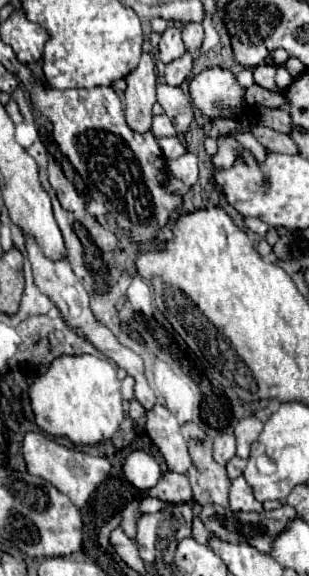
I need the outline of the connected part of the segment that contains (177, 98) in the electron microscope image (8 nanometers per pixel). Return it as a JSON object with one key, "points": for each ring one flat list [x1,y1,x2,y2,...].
{"points":[[159,83,157,101,165,109,171,123,175,125,179,141,185,145,185,131,189,129,189,125,193,121,193,107,191,107,187,93,183,93,179,87,169,87,167,83]]}

